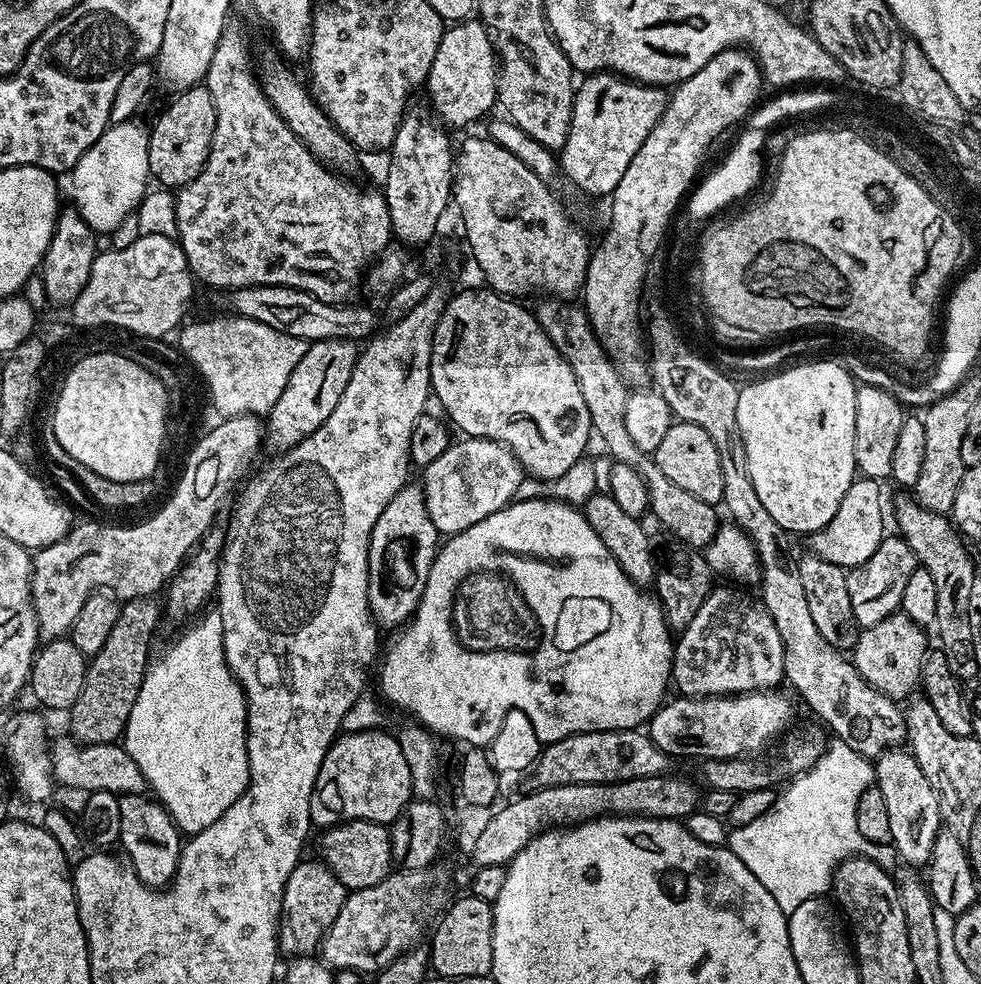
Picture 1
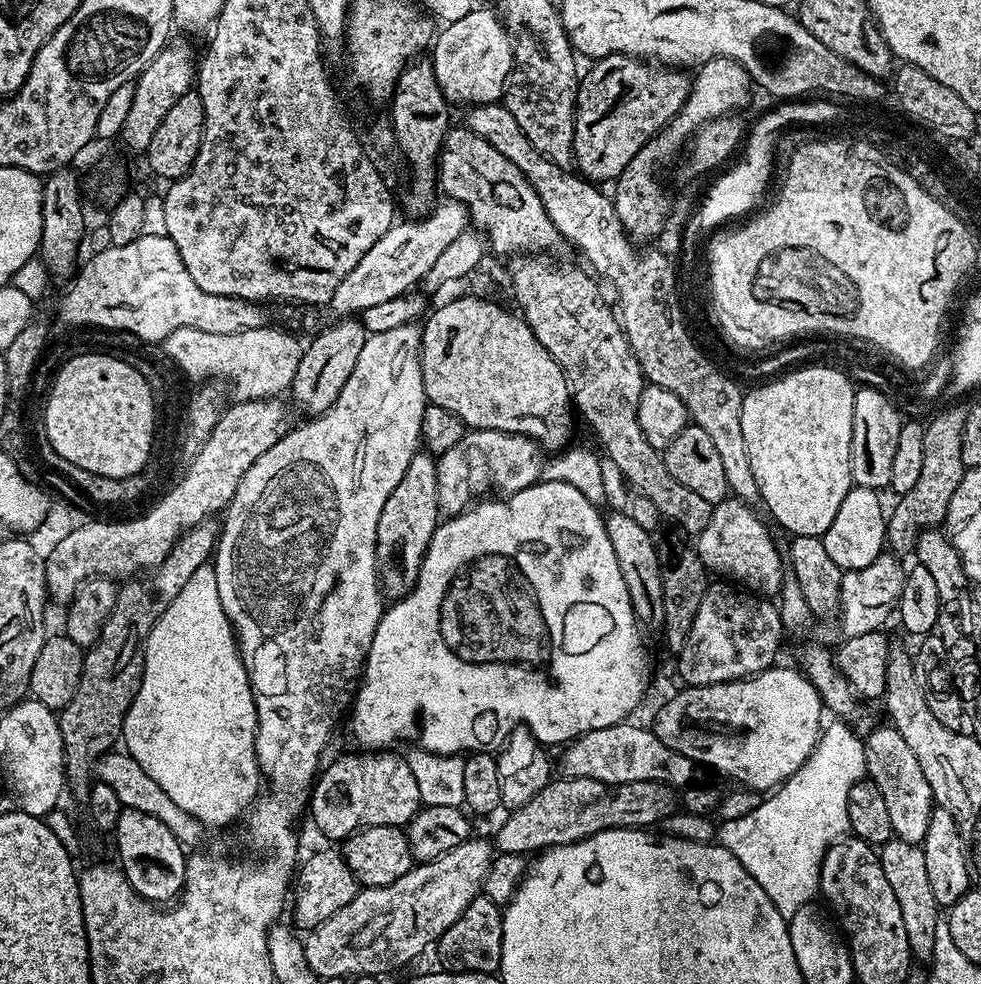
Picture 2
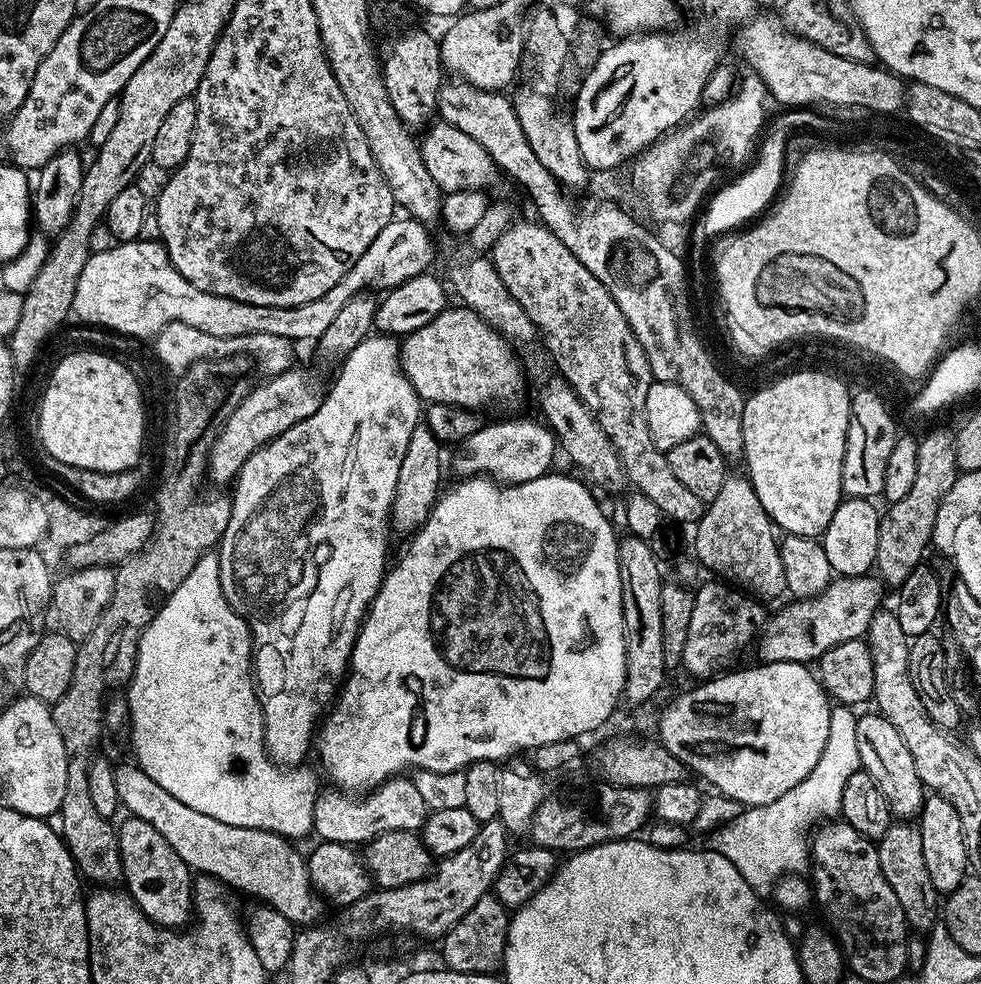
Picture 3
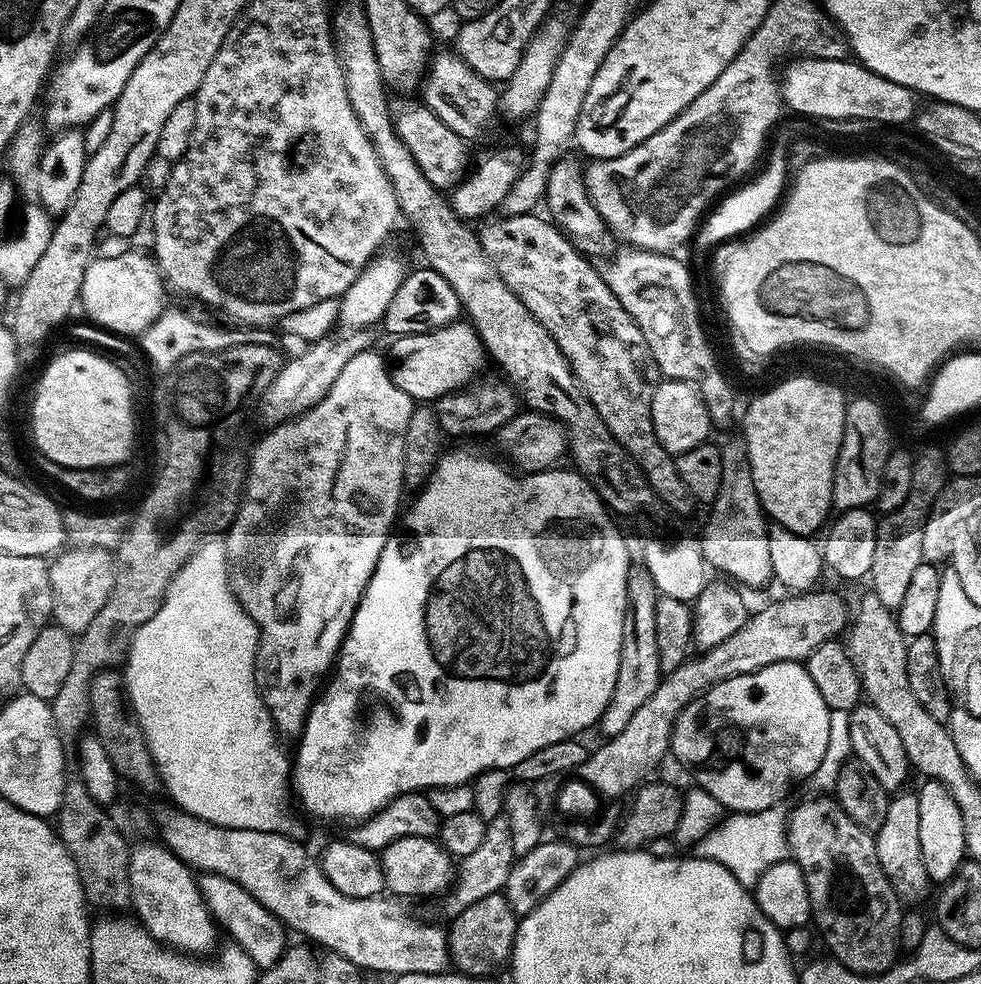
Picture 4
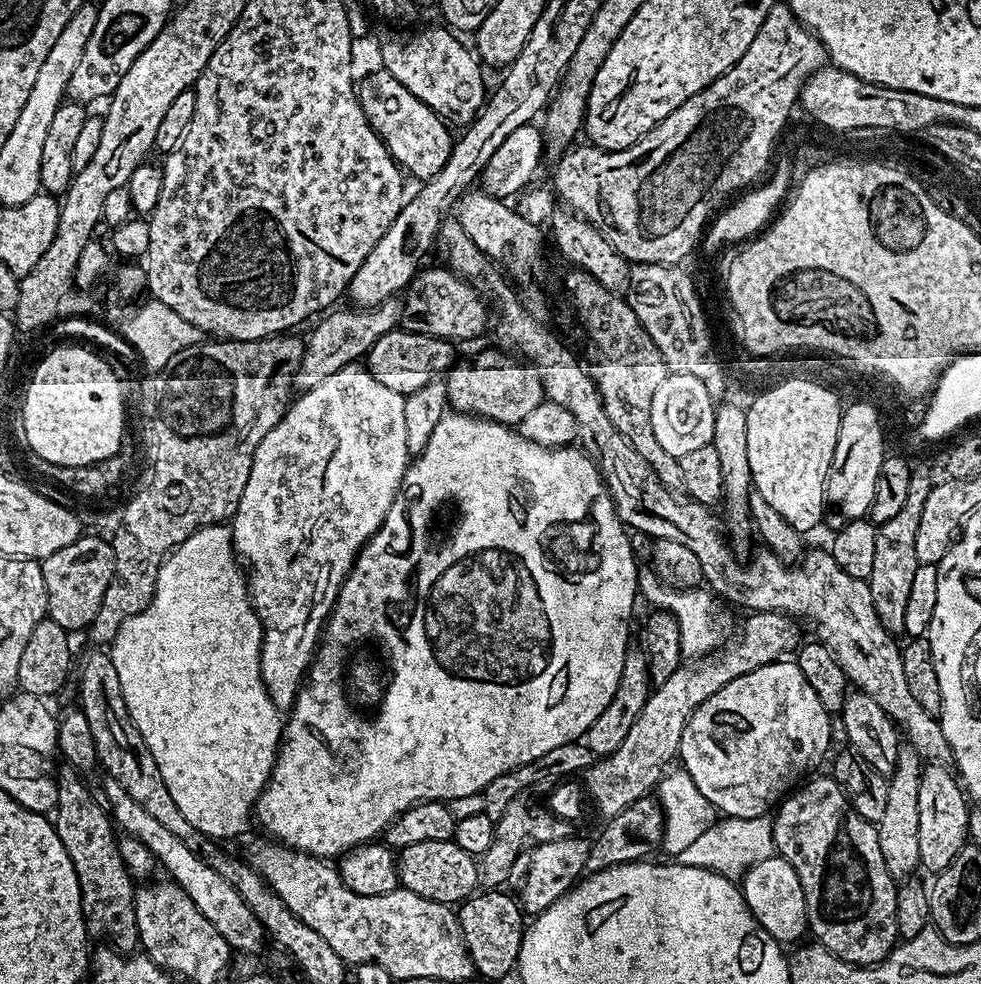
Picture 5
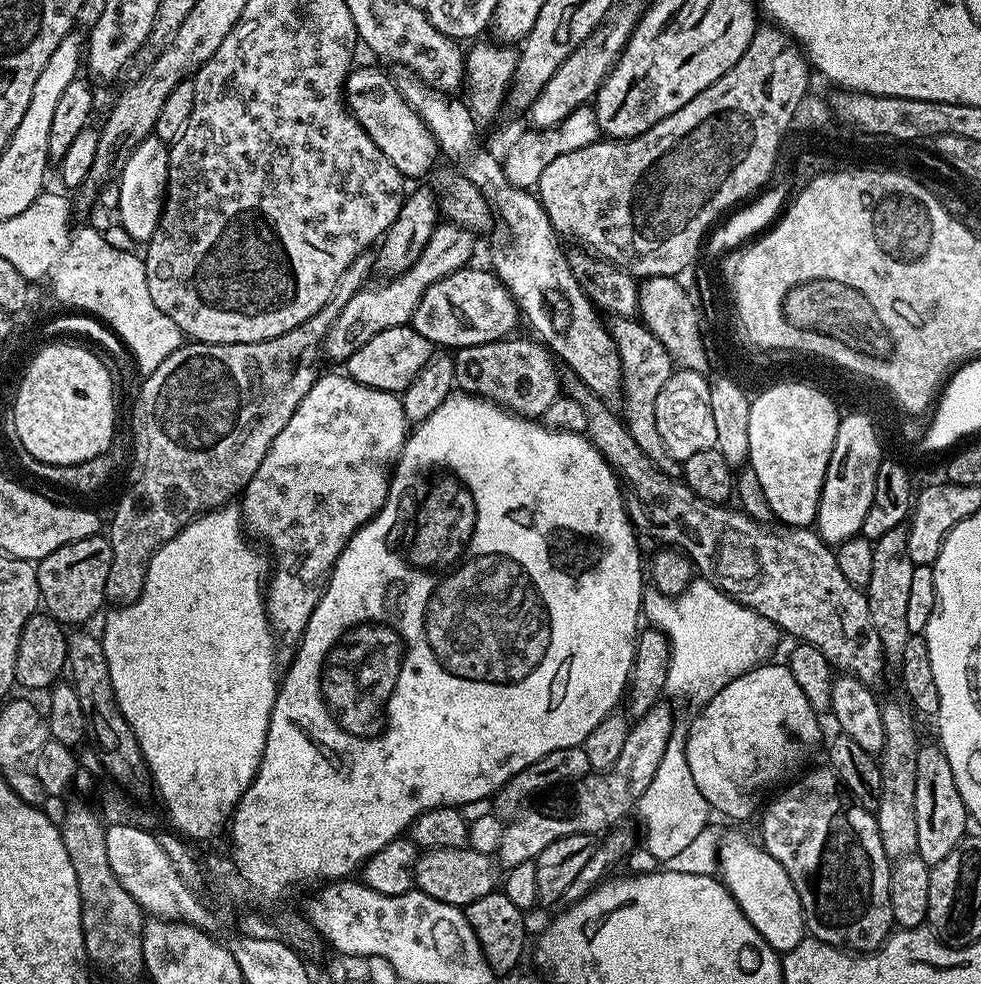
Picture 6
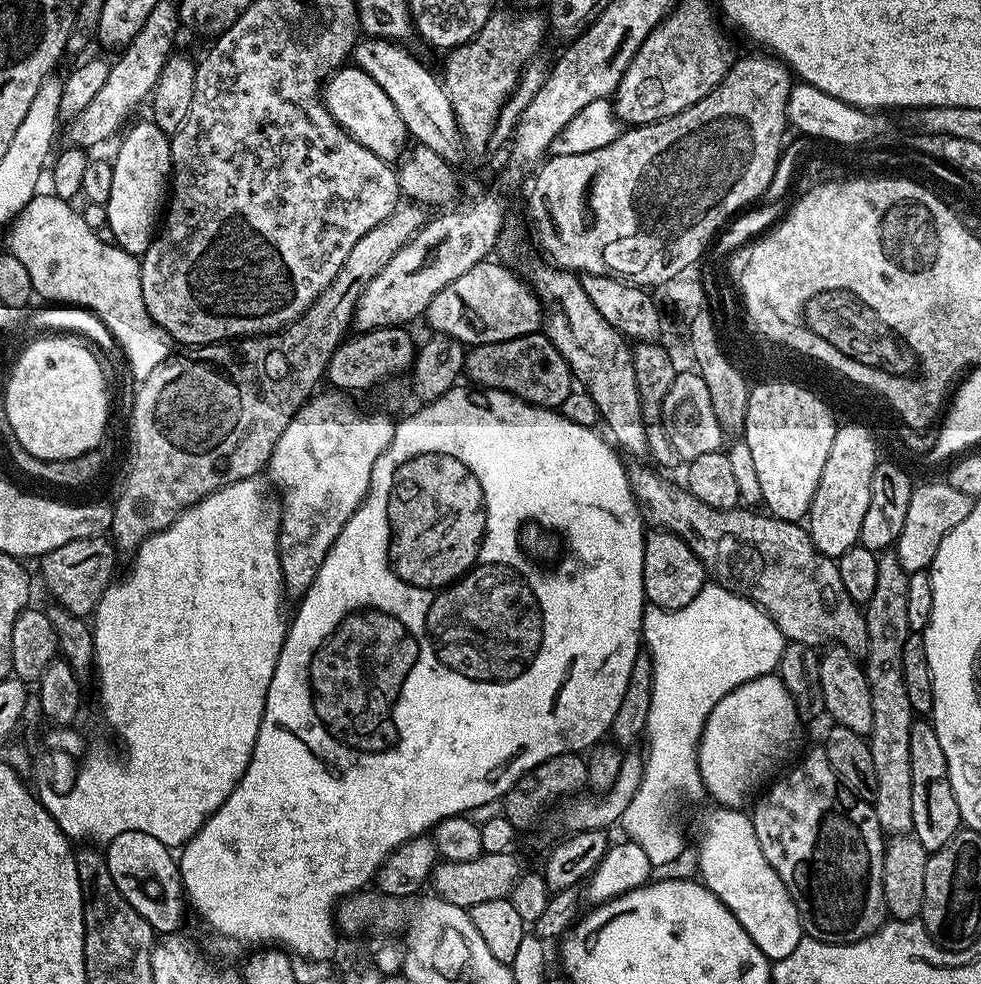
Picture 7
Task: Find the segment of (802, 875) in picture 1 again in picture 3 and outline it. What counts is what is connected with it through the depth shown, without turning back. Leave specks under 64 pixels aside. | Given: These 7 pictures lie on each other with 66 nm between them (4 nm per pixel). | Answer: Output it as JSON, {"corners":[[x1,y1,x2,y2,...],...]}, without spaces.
{"corners":[[848,706,833,707,830,714,830,734,826,734,826,746,818,766,769,805,745,807,730,822,711,833,711,851,730,858,738,866,738,874,757,890,771,889,781,876,804,874,810,868,810,833,821,822,840,816,842,790,846,790,846,778,861,771,858,754,857,713]]}

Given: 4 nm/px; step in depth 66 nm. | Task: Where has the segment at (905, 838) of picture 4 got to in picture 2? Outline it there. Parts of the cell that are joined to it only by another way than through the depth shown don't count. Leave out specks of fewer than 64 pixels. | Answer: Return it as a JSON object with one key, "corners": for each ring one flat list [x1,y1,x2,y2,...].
{"corners":[[893,838,882,845,878,855,882,870,886,874,886,882,890,882,894,898,898,898,902,922,906,925,906,942,910,942,912,955,920,962,931,961,934,954,934,938,938,935,938,922,942,919,942,905,934,898,934,889,930,887,930,878,926,875,923,847]]}

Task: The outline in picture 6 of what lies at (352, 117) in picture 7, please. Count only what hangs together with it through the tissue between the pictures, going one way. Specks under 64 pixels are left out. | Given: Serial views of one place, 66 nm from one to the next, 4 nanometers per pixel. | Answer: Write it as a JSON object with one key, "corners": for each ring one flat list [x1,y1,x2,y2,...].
{"corners":[[353,67,344,84,344,99,353,118,360,123,362,130,366,130,374,146,382,150,382,154,386,154,390,162,394,162,401,176,427,177,437,167,438,149,435,136,396,88,391,75,387,76,376,68]]}

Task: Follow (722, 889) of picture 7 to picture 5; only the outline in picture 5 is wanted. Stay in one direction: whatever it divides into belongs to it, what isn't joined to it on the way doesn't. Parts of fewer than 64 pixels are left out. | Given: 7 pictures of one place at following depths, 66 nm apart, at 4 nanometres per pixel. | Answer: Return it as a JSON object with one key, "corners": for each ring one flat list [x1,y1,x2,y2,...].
{"corners":[[779,854,749,868,742,877,742,891,754,918,758,918,760,925,781,945,788,946,791,940,802,939,804,932,806,936,809,931,806,894,802,894,802,882,798,882,798,870]]}

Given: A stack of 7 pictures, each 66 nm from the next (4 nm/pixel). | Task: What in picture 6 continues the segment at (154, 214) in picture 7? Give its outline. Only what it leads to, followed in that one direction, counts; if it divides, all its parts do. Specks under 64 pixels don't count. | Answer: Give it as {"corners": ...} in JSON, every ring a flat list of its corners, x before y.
{"corners":[[153,134,127,153,128,161,120,172,120,181,115,185,118,190,118,206,114,209,114,216,120,219,121,230,132,240,151,240,154,230,160,225,164,196,168,193,169,151,169,145]]}

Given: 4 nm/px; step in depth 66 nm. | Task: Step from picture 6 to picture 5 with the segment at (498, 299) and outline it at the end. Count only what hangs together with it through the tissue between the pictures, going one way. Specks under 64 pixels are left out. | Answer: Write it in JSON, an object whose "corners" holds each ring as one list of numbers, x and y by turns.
{"corners":[[439,267,417,272,403,293,400,310,403,331,426,334,449,342,472,340,482,335,484,327,490,324,490,308,484,305,485,297,476,285,457,276,451,268]]}

